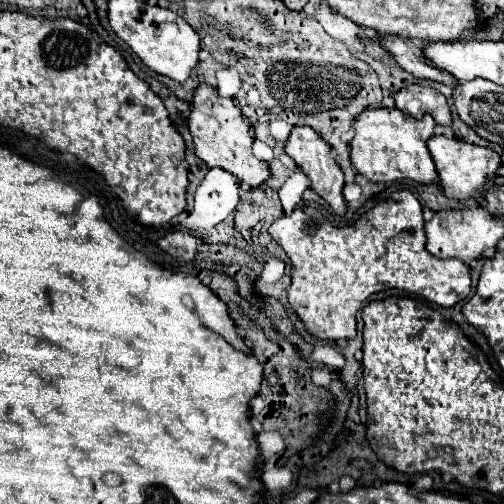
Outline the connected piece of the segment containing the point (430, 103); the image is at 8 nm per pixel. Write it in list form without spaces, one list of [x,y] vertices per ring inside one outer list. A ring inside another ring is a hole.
[[[407,86],[393,98],[395,98],[395,106],[411,118],[421,118],[423,114],[431,114],[435,122],[441,126],[451,126],[453,122],[445,96],[435,88]]]

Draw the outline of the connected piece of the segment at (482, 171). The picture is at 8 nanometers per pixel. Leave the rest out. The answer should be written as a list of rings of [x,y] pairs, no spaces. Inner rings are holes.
[[[431,136],[427,140],[429,152],[435,160],[437,172],[439,172],[439,180],[441,180],[441,188],[443,194],[449,200],[469,200],[475,196],[475,192],[483,190],[487,186],[487,180],[495,176],[497,168],[501,166],[501,158],[495,150],[491,148],[481,148],[469,142],[463,142],[459,138],[445,138],[445,136]]]

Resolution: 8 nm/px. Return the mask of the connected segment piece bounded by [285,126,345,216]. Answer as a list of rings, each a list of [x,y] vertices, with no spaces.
[[[297,126],[293,128],[289,140],[285,142],[285,152],[297,162],[297,166],[307,174],[307,178],[311,180],[311,188],[333,208],[335,214],[345,214],[345,200],[343,200],[343,170],[339,168],[339,164],[335,160],[329,158],[329,144],[325,144],[321,140],[321,136],[309,128],[309,126]]]

